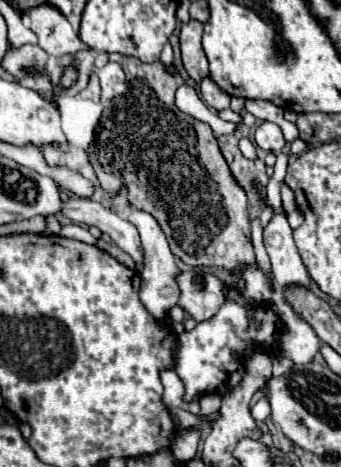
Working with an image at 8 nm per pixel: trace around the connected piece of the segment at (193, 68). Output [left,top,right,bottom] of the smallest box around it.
[180,21,208,83]

